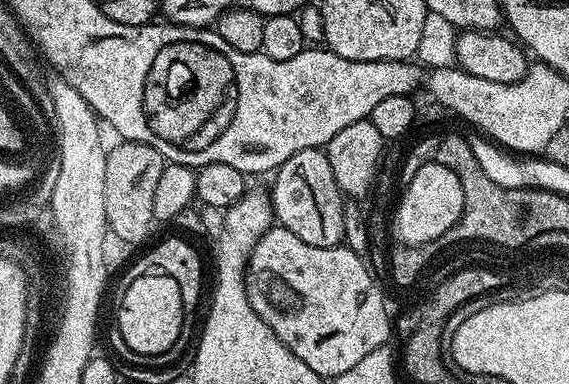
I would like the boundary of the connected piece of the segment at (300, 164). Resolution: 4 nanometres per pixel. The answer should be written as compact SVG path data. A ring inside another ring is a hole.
M309 147L284 161L273 172L274 188L269 188L270 203L274 206L274 218L288 233L296 233L300 241L317 247L336 247L345 240L347 208L342 207L344 196L332 177L332 165L328 165L325 150Z

